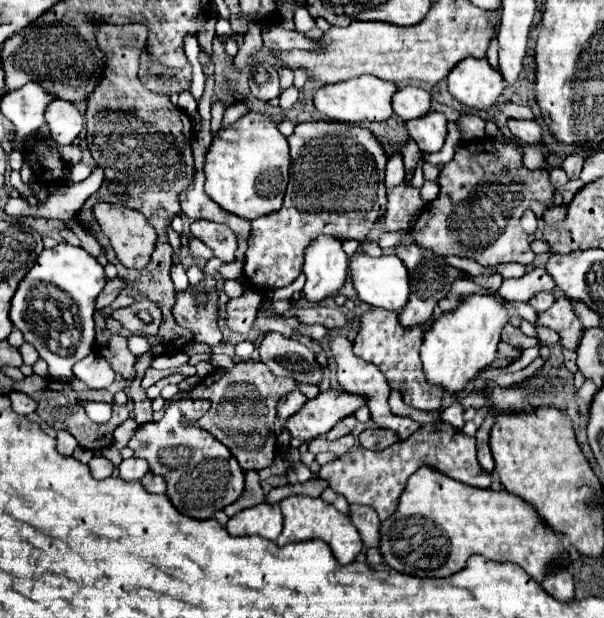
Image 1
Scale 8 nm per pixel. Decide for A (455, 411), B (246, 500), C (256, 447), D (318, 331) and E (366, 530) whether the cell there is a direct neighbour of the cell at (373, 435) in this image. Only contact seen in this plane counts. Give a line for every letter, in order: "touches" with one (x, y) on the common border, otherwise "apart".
A: apart
B: apart
C: apart
D: apart
E: apart

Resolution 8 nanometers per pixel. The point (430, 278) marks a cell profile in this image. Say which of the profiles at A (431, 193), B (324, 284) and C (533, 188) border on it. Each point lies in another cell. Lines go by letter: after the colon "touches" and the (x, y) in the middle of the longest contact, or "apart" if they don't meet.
A: apart
B: apart
C: touches (428, 249)

